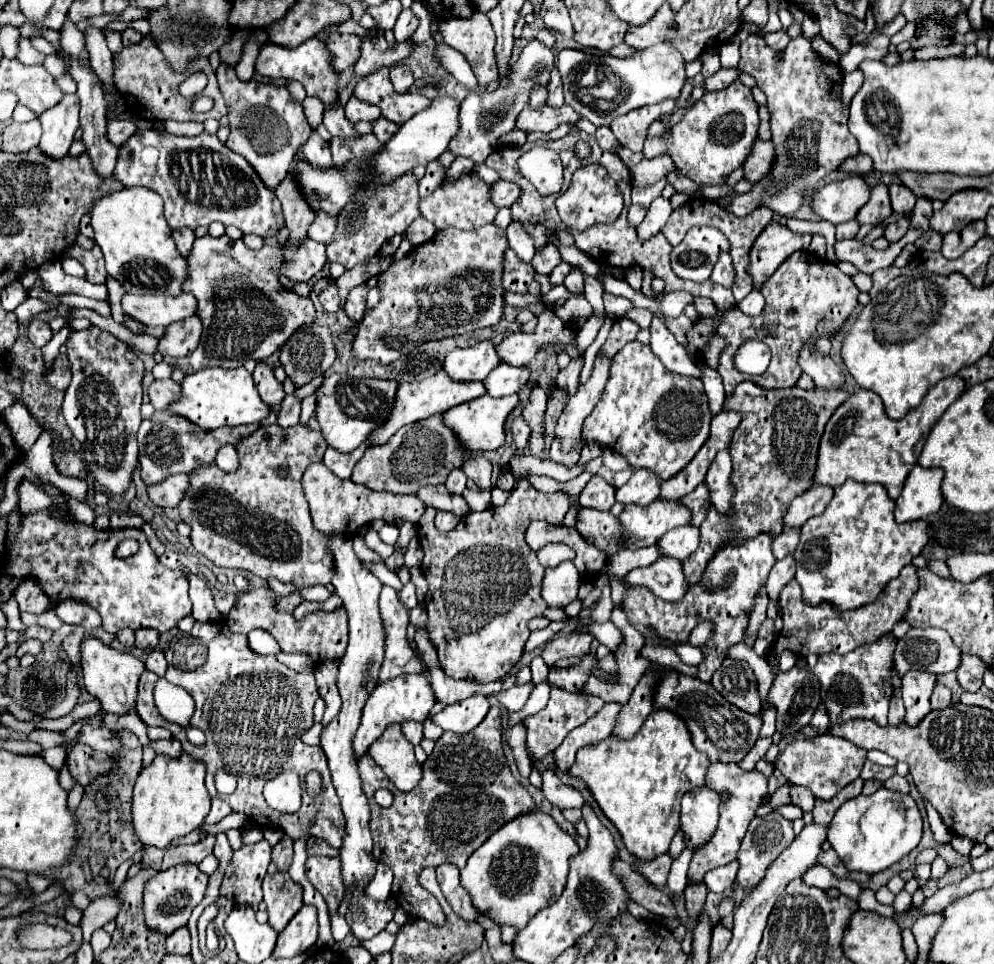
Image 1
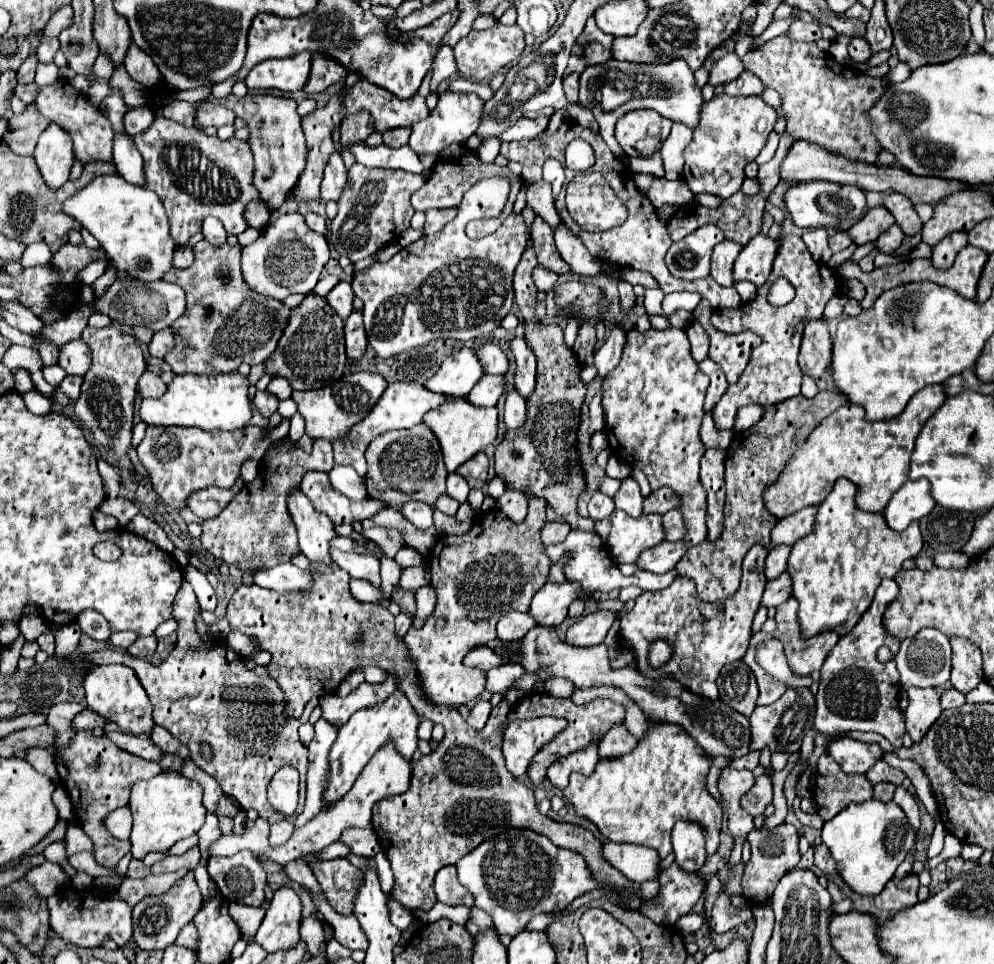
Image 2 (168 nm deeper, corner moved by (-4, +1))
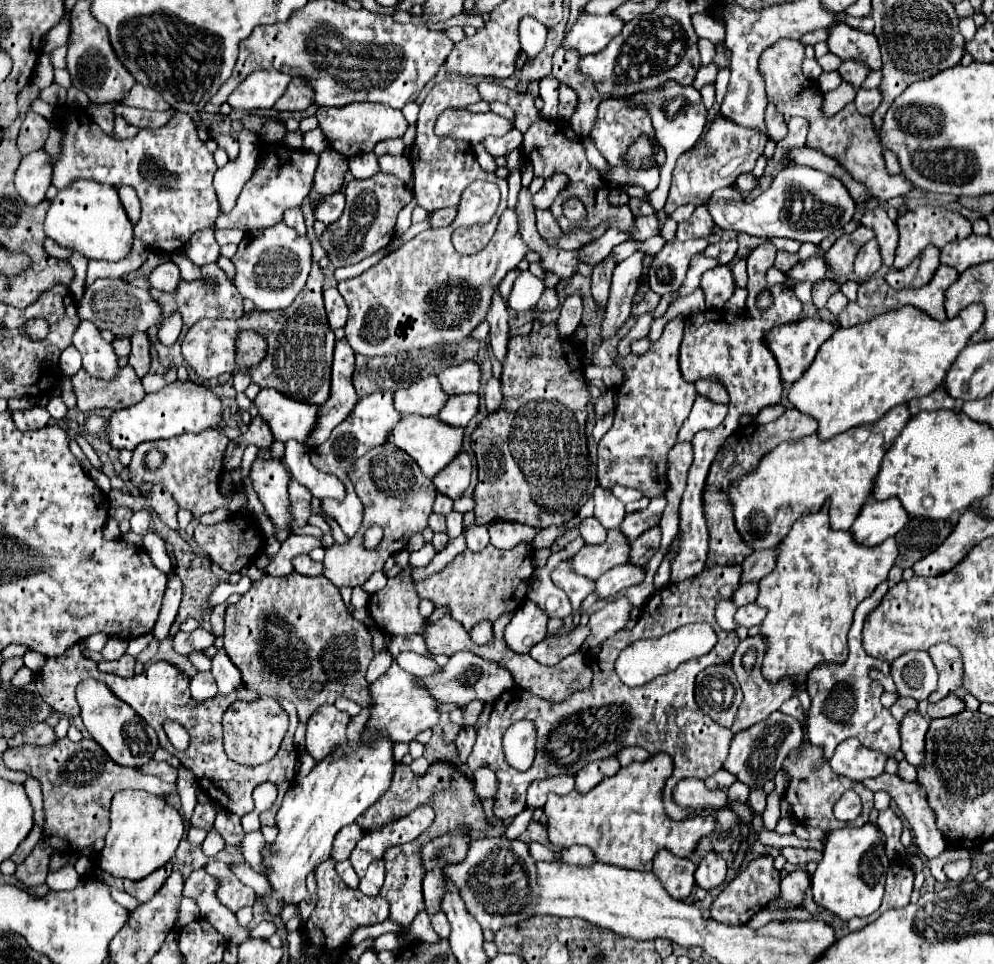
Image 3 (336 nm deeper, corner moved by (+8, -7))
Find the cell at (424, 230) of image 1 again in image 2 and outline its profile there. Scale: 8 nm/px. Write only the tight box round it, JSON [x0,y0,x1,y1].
[425,209,457,235]

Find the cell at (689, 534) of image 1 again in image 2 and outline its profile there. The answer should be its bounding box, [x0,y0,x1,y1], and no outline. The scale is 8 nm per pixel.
[635,541,687,573]

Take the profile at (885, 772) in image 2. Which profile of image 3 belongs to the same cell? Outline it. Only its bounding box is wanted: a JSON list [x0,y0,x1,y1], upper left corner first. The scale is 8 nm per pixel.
[863,773,945,859]

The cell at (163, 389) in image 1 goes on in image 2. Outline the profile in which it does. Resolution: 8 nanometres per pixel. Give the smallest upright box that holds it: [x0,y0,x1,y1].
[137,371,167,397]

